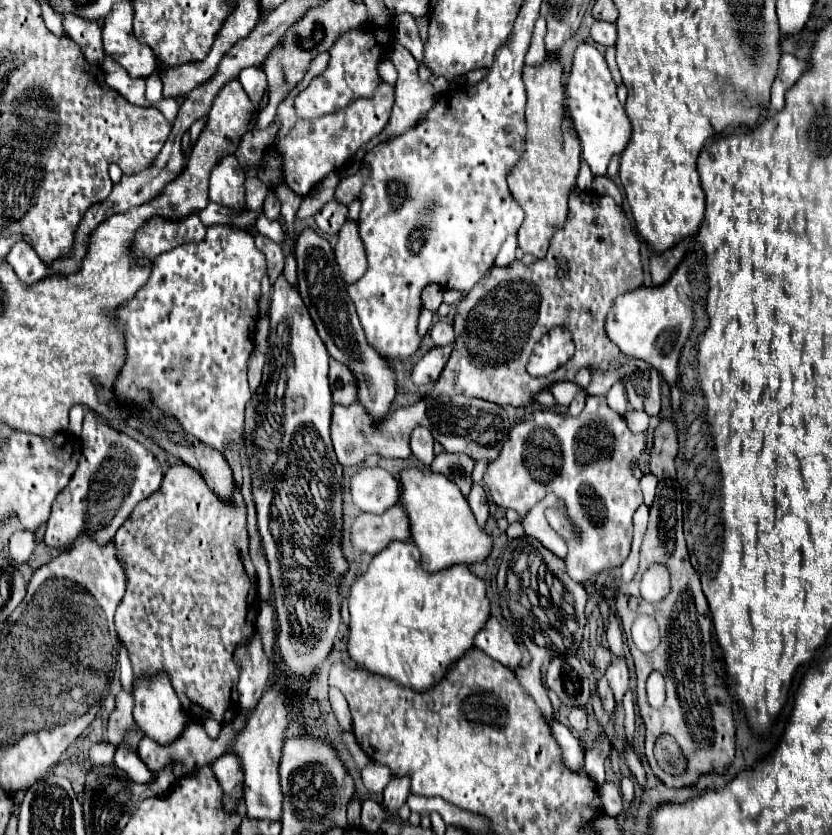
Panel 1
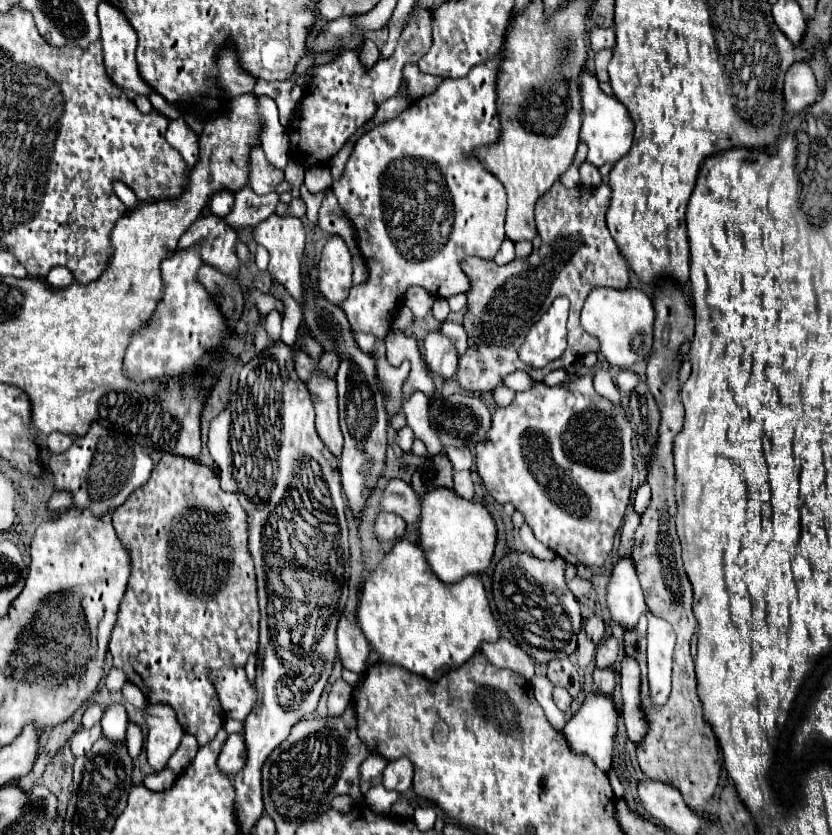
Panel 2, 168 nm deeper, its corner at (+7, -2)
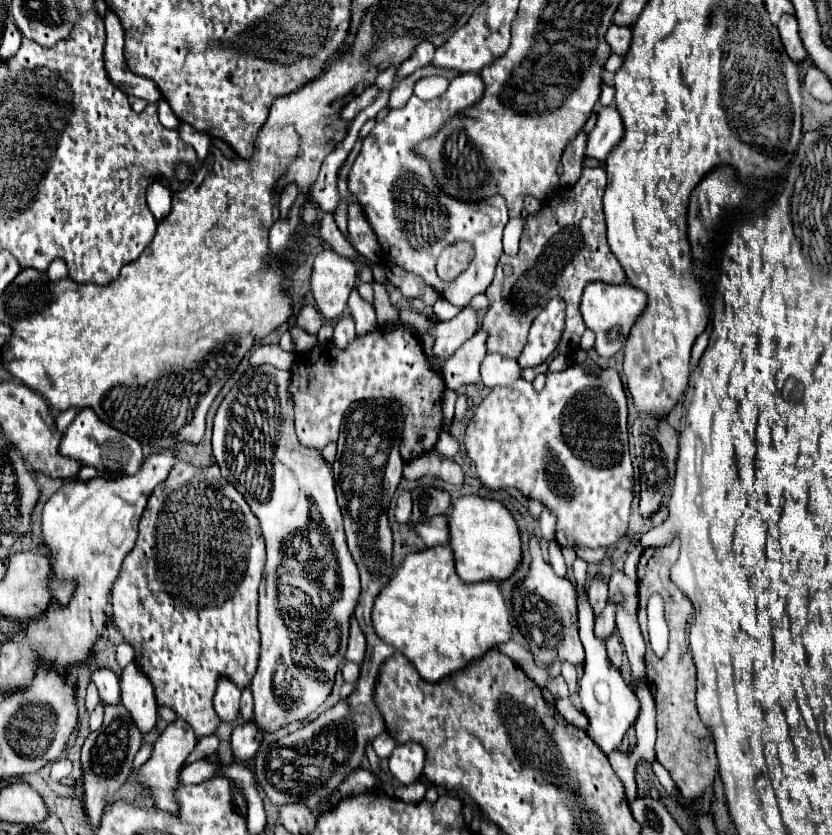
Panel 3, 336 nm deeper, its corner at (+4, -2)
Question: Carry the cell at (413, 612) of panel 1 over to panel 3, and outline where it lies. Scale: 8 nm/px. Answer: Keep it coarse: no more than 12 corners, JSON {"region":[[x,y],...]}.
{"region":[[449,545],[405,557],[375,633],[441,681],[511,639],[495,581]]}

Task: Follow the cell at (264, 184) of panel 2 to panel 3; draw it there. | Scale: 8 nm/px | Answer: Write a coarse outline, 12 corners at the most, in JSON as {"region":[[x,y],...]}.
{"region":[[295,183],[279,193],[280,212],[288,213],[295,201]]}

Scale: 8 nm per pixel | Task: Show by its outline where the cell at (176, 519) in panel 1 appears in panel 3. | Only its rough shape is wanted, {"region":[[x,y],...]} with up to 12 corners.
{"region":[[177,461],[111,589],[157,705],[215,735],[259,661],[265,541]]}

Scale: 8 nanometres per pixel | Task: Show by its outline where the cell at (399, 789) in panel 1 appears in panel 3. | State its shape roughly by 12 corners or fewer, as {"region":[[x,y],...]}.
{"region":[[419,743],[397,745],[389,771],[409,785],[421,777],[425,751]]}

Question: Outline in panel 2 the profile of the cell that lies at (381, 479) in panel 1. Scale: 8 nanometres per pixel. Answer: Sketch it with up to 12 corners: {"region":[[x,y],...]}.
{"region":[[390,479],[380,509],[416,527],[420,497],[402,479]]}

